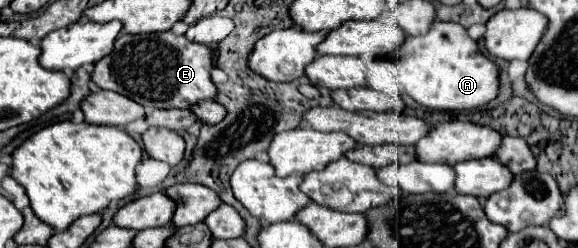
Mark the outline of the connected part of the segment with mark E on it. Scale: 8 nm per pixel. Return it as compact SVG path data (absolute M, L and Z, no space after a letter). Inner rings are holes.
M166 32L124 34L118 36L108 56L94 64L92 82L98 88L118 92L146 110L152 108L190 108L200 100L216 96L216 86L210 80L212 50L208 46L186 40L184 36Z

